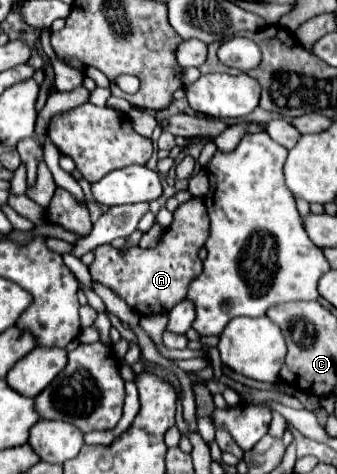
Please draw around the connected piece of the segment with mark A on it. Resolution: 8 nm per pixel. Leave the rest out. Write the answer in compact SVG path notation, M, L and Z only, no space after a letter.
M189 198L179 204L173 212L173 222L165 228L159 244L155 248L129 248L125 252L113 248L111 244L101 244L93 250L95 260L89 266L93 280L109 286L119 298L123 298L129 308L141 318L159 316L169 312L179 300L187 296L187 288L195 276L201 272L201 260L197 256L199 248L205 244L209 232L207 208L201 198Z

